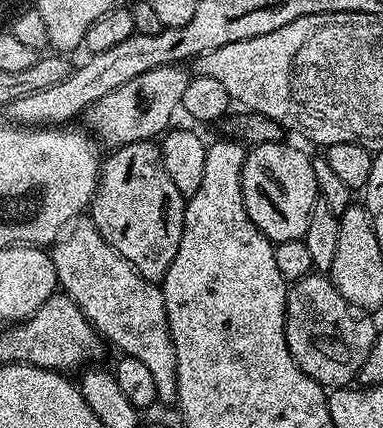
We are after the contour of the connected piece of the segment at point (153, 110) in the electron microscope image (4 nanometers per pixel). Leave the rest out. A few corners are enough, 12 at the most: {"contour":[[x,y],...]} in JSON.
{"contour":[[161,65],[84,114],[103,146],[154,141],[181,110],[191,74]]}

